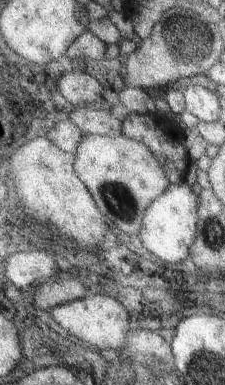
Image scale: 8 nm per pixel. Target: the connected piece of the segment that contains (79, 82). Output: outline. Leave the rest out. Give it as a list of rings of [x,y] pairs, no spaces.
[[[64,71],[57,78],[59,98],[70,107],[86,105],[100,97],[102,87],[93,76],[82,71]]]

